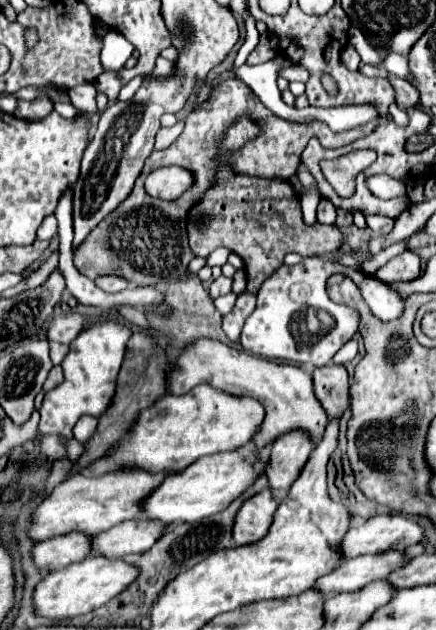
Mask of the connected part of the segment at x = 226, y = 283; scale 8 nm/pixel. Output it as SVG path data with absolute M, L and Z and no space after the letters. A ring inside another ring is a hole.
M219 276L219 278L215 278L213 282L211 282L211 286L209 286L209 296L215 300L215 298L219 298L219 296L225 296L225 294L229 294L231 292L231 278L225 278L225 276Z

